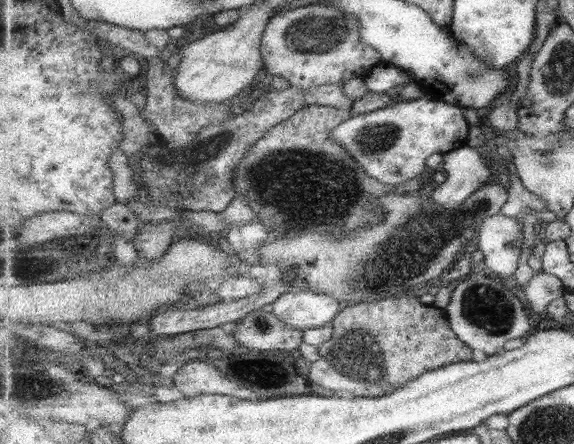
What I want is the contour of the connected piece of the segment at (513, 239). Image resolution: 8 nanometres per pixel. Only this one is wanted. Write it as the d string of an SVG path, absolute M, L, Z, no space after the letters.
M502 215L486 218L486 222L478 232L477 243L478 249L484 252L483 265L487 271L493 271L504 278L513 276L523 256L521 248L525 246L525 234L523 234L520 218L504 218Z

